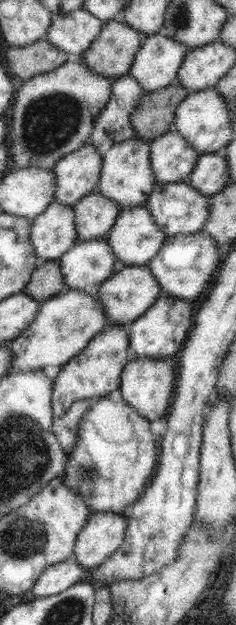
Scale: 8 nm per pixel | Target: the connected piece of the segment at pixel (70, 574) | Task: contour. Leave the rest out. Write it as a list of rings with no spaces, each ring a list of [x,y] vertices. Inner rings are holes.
[[[73,559],[50,564],[33,585],[30,595],[40,598],[62,593],[78,580],[83,579],[85,574],[86,570]]]

